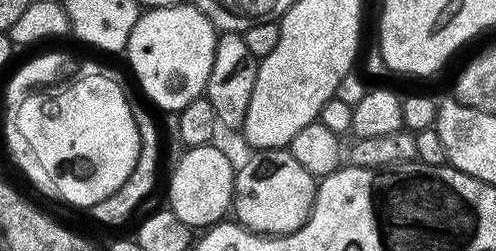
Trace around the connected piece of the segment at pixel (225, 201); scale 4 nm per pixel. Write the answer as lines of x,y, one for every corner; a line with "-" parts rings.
216,144
194,146
183,151
175,159
172,179
168,182
167,205
182,220
182,224
193,228
207,228
216,225
233,209
232,183
234,162
227,158

